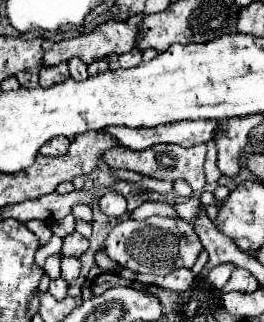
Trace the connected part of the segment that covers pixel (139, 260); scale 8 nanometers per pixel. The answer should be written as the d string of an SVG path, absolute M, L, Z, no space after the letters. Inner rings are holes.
M150 217L146 223L124 219L108 233L104 241L104 251L112 261L136 273L168 275L176 267L190 269L198 259L198 253L202 251L202 243L194 231L194 225L180 217Z

